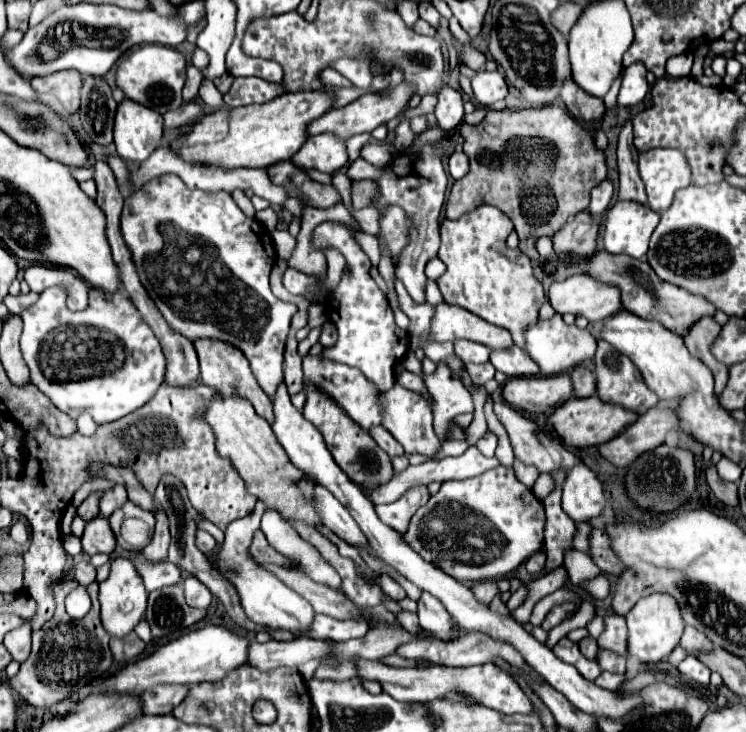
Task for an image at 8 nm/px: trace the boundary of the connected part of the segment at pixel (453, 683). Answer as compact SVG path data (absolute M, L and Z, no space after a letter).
M354 659L354 665L358 671L358 677L378 681L382 685L384 693L388 693L390 697L404 701L404 703L442 699L448 691L458 691L458 693L470 695L478 703L482 703L494 711L500 711L504 715L532 713L532 703L526 697L526 693L520 689L520 685L516 681L512 681L512 677L508 673L504 673L500 667L496 667L494 663L484 663L484 665L476 665L476 667L468 667L468 669L446 667L446 665L430 665L428 669L396 669L396 667L388 667L388 665L380 663L380 661Z

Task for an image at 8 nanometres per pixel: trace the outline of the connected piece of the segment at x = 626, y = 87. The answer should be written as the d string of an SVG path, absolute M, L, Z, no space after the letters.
M632 63L624 67L622 71L622 87L618 95L618 105L632 107L638 105L648 93L648 81L646 81L646 67L644 63Z

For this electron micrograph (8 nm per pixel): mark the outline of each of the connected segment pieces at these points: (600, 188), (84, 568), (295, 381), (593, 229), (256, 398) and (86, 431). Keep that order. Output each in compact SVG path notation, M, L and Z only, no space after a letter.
M610 179L600 181L600 183L592 189L592 201L590 201L588 211L592 211L592 215L596 215L596 217L598 217L598 213L604 215L606 209L610 207L612 197L614 197L614 181L610 181Z
M80 561L80 563L72 565L72 567L64 573L64 579L74 579L74 581L78 581L82 587L86 587L86 585L90 585L90 583L96 579L96 569L94 569L90 563Z
M290 335L286 343L286 359L284 359L284 383L286 383L288 395L296 395L298 391L302 391L302 385L304 385L302 357L296 347L298 347L298 341Z
M580 211L572 217L556 235L554 235L554 251L572 251L580 255L590 255L596 251L600 233L600 219L592 217L588 211Z
M202 339L202 341L194 341L196 351L198 351L198 359L200 359L200 379L204 385L216 389L222 395L240 395L242 399L250 401L252 407L256 409L256 413L260 417L264 417L268 423L274 423L274 411L272 411L272 401L268 399L268 395L264 395L264 391L260 389L260 385L256 383L256 377L252 375L252 369L248 367L248 359L244 359L244 353L240 353L236 347L228 345L228 343L220 343L220 341L210 341L210 339Z
M82 413L80 417L76 417L76 427L78 427L78 433L82 433L82 435L92 435L98 425L94 423L94 419L92 419L88 413Z

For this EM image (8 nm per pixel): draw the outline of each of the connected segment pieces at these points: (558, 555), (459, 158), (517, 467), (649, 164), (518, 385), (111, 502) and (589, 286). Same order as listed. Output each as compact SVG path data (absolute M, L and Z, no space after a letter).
M560 485L554 489L554 493L550 493L544 499L544 507L546 507L546 567L544 571L554 571L556 567L560 567L564 563L564 553L568 549L572 549L572 541L576 535L576 525L572 519L568 519L568 515L562 511L560 505L562 499L562 491Z
M454 151L448 161L448 171L454 179L460 179L468 173L468 157L462 151Z
M514 459L514 473L516 473L516 477L518 477L520 481L524 481L524 485L528 485L528 487L532 487L534 481L536 481L536 477L538 477L538 469L536 469L536 467L524 465L524 463L518 461L518 459Z
M652 149L640 153L640 175L646 185L648 205L662 213L672 205L674 193L690 185L688 161L674 149Z
M566 373L554 377L516 377L504 383L502 397L518 411L544 413L572 397L572 381Z
M116 485L114 489L110 489L110 491L104 493L104 497L102 497L102 501L100 501L100 515L108 519L108 517L110 517L118 507L122 507L126 501L128 501L128 497L126 497L124 485Z
M576 273L564 281L554 281L548 291L550 305L560 313L586 317L588 321L604 321L622 309L620 291L612 285L596 283L596 279Z

